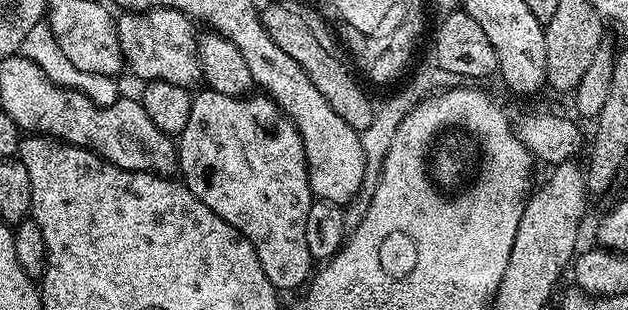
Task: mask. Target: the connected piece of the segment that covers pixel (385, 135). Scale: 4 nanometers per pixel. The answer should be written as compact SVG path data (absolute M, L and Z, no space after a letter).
M436 63L421 66L412 77L411 81L395 95L388 98L377 99L373 104L371 125L363 132L360 132L361 144L364 151L364 175L363 184L361 184L359 193L355 195L351 204L351 217L346 218L346 232L352 233L365 218L367 209L371 205L371 197L375 195L376 186L382 179L383 161L386 159L387 151L391 147L391 140L395 137L395 131L402 121L409 116L414 108L425 98L443 91L450 91L464 84L461 74L448 72Z

